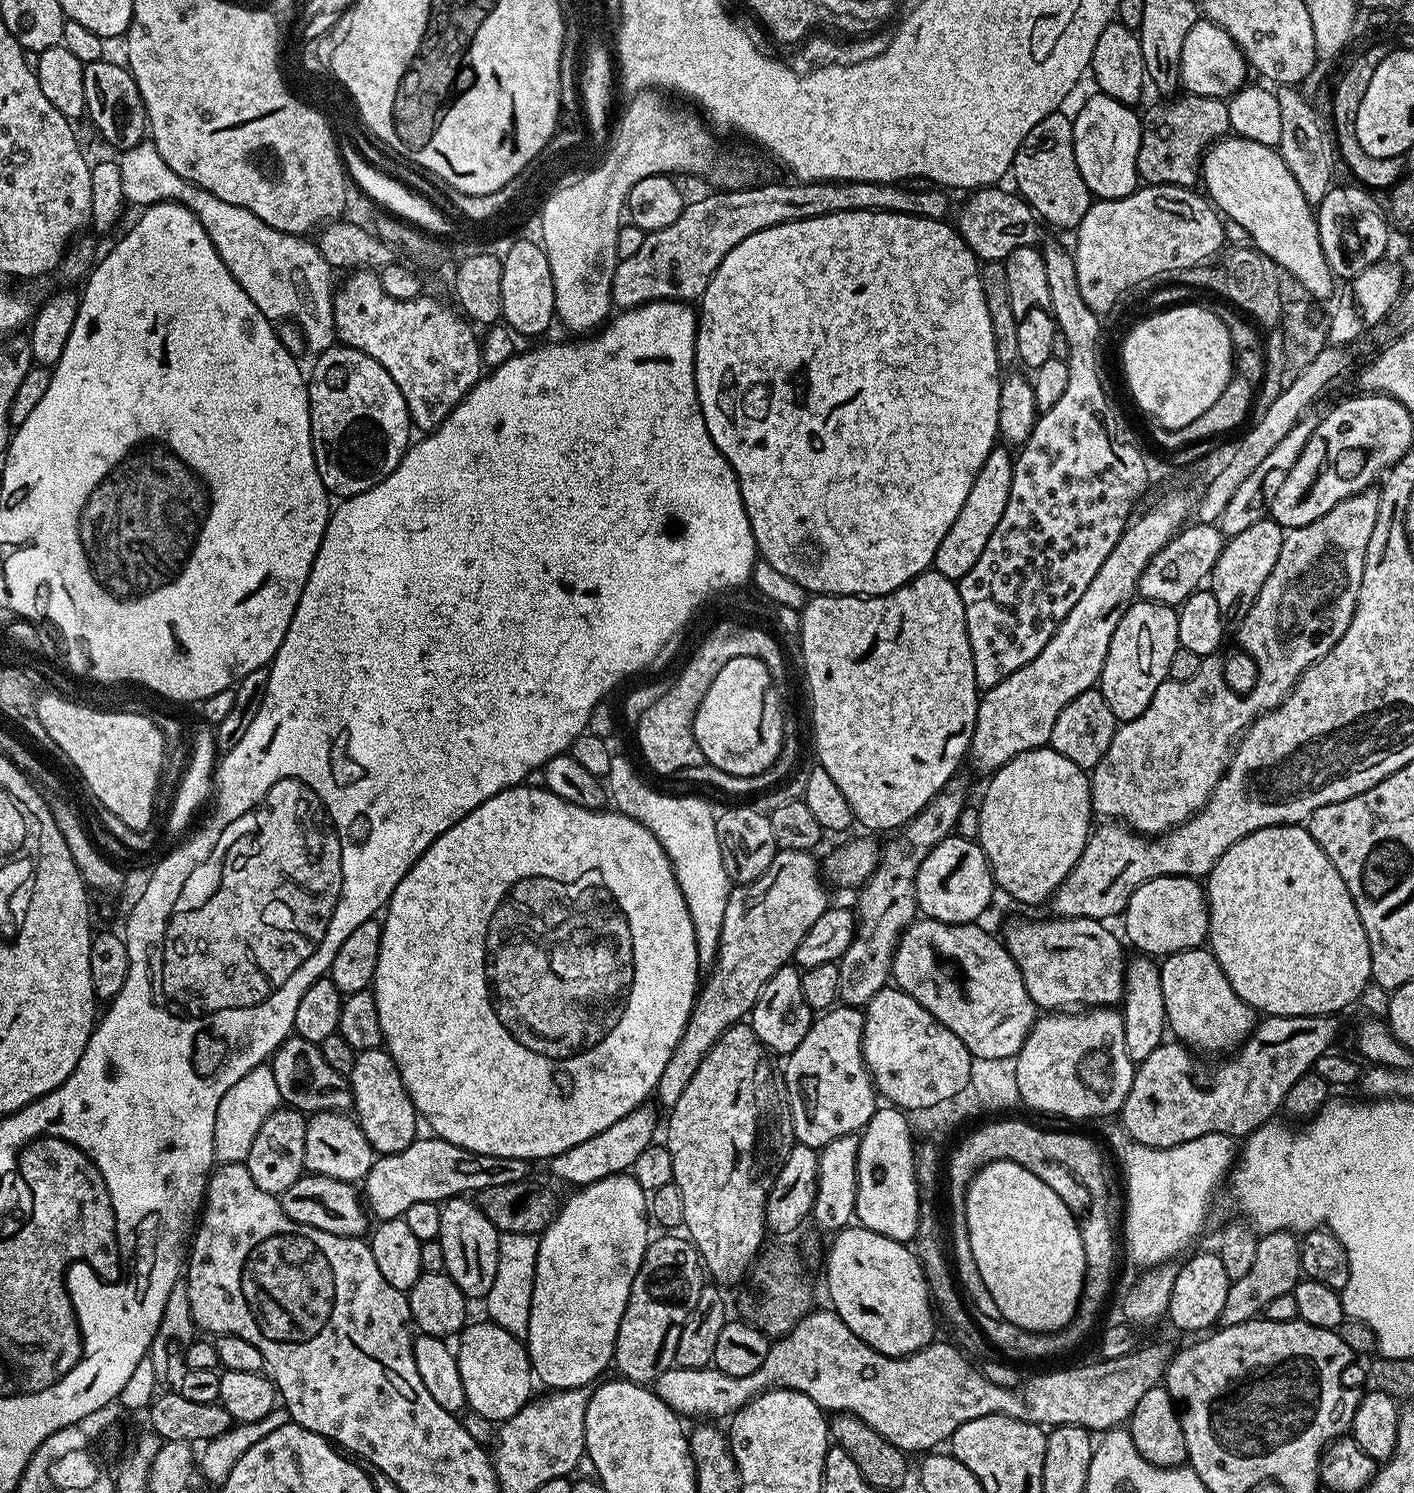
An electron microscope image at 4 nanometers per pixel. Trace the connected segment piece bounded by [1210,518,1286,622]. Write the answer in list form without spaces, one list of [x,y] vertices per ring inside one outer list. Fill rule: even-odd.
[[[1265,518],[1254,522],[1242,530],[1242,534],[1227,537],[1218,562],[1212,567],[1210,590],[1214,598],[1218,598],[1218,610],[1228,622],[1239,622],[1254,606],[1266,578],[1270,578],[1270,570],[1274,570],[1274,562],[1278,562],[1278,554],[1282,554],[1282,542],[1286,532],[1275,520]]]

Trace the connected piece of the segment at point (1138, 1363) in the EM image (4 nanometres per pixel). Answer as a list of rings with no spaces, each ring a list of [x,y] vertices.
[[[813,1310],[799,1320],[796,1325],[789,1330],[787,1336],[781,1336],[773,1339],[768,1346],[768,1353],[766,1359],[762,1361],[762,1366],[758,1366],[758,1370],[754,1370],[754,1374],[746,1374],[745,1376],[731,1376],[725,1372],[720,1372],[715,1366],[706,1368],[678,1368],[670,1367],[662,1374],[658,1374],[658,1378],[654,1381],[654,1391],[658,1398],[662,1398],[662,1402],[666,1402],[666,1406],[670,1406],[672,1411],[681,1418],[687,1416],[700,1416],[696,1418],[716,1418],[712,1416],[725,1416],[731,1418],[735,1416],[736,1412],[742,1406],[749,1404],[756,1396],[761,1396],[763,1392],[769,1392],[771,1388],[789,1388],[798,1394],[806,1394],[806,1398],[810,1398],[819,1408],[824,1409],[828,1414],[839,1414],[842,1412],[850,1412],[857,1416],[862,1422],[866,1422],[866,1426],[874,1426],[874,1430],[878,1430],[878,1434],[882,1434],[882,1438],[886,1438],[890,1442],[894,1442],[894,1446],[901,1448],[905,1454],[913,1454],[912,1452],[920,1452],[919,1454],[927,1453],[929,1450],[936,1450],[941,1447],[943,1442],[951,1441],[952,1435],[955,1434],[962,1426],[966,1426],[966,1422],[971,1422],[976,1418],[985,1418],[987,1415],[1006,1415],[1012,1419],[1021,1420],[1024,1423],[1030,1423],[1039,1426],[1055,1426],[1057,1424],[1073,1424],[1074,1426],[1082,1426],[1088,1429],[1093,1434],[1103,1434],[1109,1428],[1119,1428],[1125,1422],[1131,1420],[1134,1406],[1138,1406],[1138,1401],[1147,1394],[1149,1390],[1161,1387],[1164,1372],[1168,1369],[1168,1362],[1172,1359],[1173,1349],[1168,1349],[1164,1344],[1148,1344],[1145,1348],[1137,1347],[1135,1350],[1128,1353],[1122,1358],[1110,1358],[1105,1360],[1103,1358],[1097,1359],[1097,1364],[1080,1364],[1077,1368],[1056,1368],[1053,1372],[1040,1372],[1037,1376],[1032,1376],[1023,1381],[1022,1387],[1017,1390],[1004,1389],[1002,1386],[996,1386],[994,1382],[990,1381],[988,1377],[984,1376],[981,1369],[975,1364],[972,1365],[967,1360],[969,1357],[955,1343],[939,1344],[933,1342],[927,1344],[925,1348],[919,1348],[916,1352],[911,1352],[908,1356],[887,1356],[878,1350],[874,1350],[866,1342],[862,1342],[862,1338],[858,1338],[854,1334],[854,1330],[850,1330],[850,1326],[846,1326],[846,1322],[842,1322],[842,1318],[835,1312],[835,1310],[827,1310],[828,1312],[819,1312]]]

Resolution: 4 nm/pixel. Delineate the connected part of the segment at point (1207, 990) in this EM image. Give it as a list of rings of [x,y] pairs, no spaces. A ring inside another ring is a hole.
[[[1207,947],[1191,948],[1185,952],[1175,952],[1172,956],[1163,957],[1159,961],[1162,984],[1162,998],[1165,1000],[1165,1018],[1167,1031],[1172,1032],[1179,1043],[1192,1049],[1193,1053],[1205,1052],[1208,1056],[1220,1056],[1235,1053],[1236,1049],[1247,1040],[1248,1035],[1258,1023],[1257,1013],[1238,994],[1234,994],[1234,986],[1226,978],[1220,963]]]

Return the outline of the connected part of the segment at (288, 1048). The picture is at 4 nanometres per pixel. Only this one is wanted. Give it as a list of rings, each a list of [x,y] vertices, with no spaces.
[[[291,1035],[280,1043],[280,1047],[270,1057],[270,1067],[274,1070],[274,1082],[278,1082],[278,1094],[287,1107],[296,1109],[297,1112],[311,1114],[314,1112],[348,1112],[352,1108],[352,1089],[348,1086],[347,1076],[338,1074],[322,1058],[320,1045],[306,1042],[298,1035]]]

